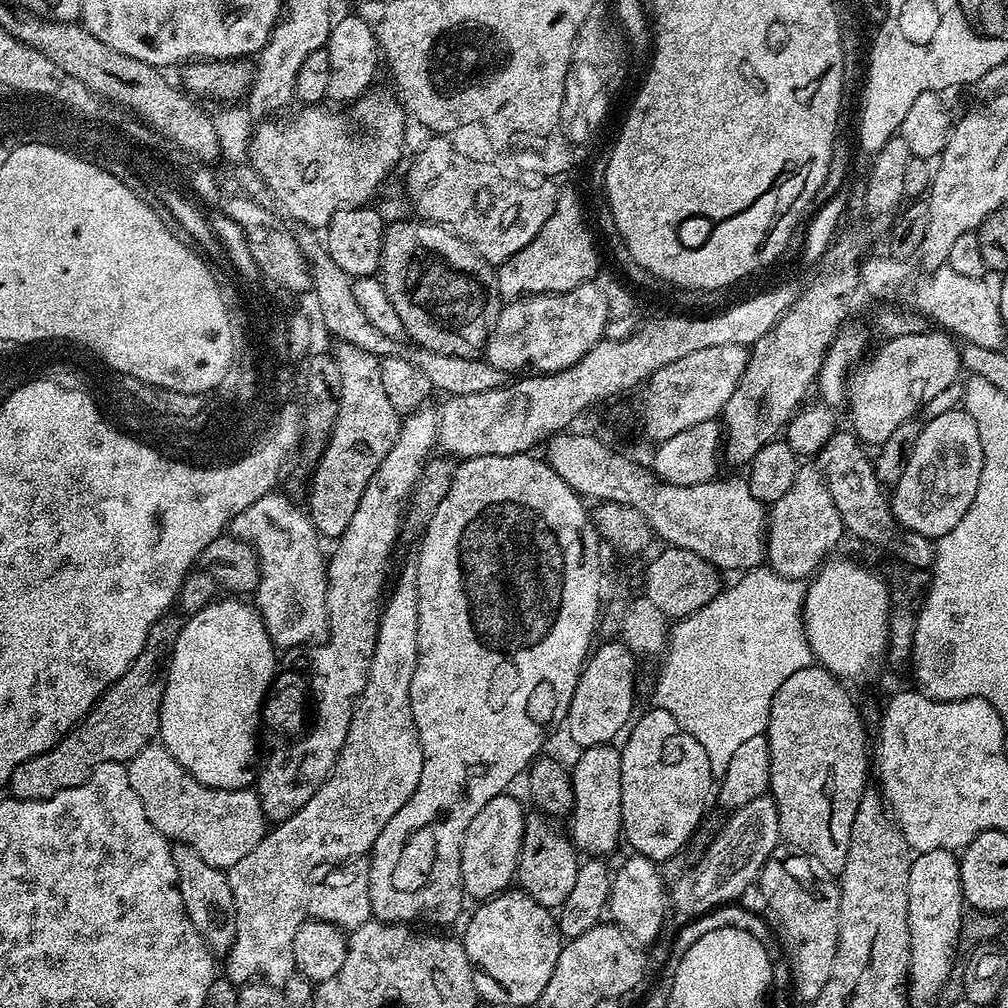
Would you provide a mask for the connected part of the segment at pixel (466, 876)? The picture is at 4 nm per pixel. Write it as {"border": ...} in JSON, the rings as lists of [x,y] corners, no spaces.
{"border":[[[511,794],[495,796],[474,814],[474,822],[464,835],[460,851],[460,869],[465,893],[476,902],[483,902],[489,896],[496,896],[516,880],[516,867],[520,847],[524,841],[524,817],[526,809]]]}

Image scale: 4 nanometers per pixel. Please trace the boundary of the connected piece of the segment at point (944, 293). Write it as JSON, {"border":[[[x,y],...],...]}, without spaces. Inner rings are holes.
{"border":[[[946,266],[935,269],[929,276],[932,277],[925,282],[924,288],[920,288],[916,292],[917,306],[915,307],[922,310],[923,315],[929,321],[935,322],[937,320],[940,323],[937,325],[940,325],[949,333],[955,334],[961,341],[973,344],[974,346],[999,349],[1001,347],[1000,343],[1004,340],[1006,321],[1000,317],[1000,301],[997,293],[993,289],[991,292],[984,280],[975,280],[974,278],[966,278],[962,274],[954,274],[954,270],[950,270]]]}

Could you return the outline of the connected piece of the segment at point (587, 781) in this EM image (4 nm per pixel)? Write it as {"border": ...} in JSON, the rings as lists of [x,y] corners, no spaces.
{"border":[[[615,743],[599,744],[583,749],[576,765],[571,765],[574,806],[570,823],[570,839],[588,858],[608,858],[622,844],[622,758]]]}

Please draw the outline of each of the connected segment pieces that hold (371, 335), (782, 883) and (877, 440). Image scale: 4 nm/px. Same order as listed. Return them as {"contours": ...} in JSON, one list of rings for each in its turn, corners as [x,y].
{"contours":[[[[288,220],[287,225],[303,252],[312,280],[312,295],[314,294],[316,298],[322,318],[320,322],[331,337],[336,336],[335,339],[341,343],[358,346],[359,349],[381,358],[392,356],[405,359],[410,366],[417,367],[422,374],[425,374],[435,391],[442,391],[448,396],[485,393],[486,390],[502,388],[510,382],[509,373],[496,369],[484,358],[438,355],[434,351],[421,348],[420,345],[413,345],[382,334],[359,309],[358,302],[354,299],[352,278],[340,266],[335,265],[334,258],[330,257],[321,235],[315,229],[306,227],[296,220]]],[[[779,858],[764,863],[764,869],[758,877],[759,888],[761,898],[768,903],[769,910],[780,923],[782,936],[784,931],[786,959],[790,965],[791,983],[795,985],[794,992],[796,988],[795,995],[800,995],[805,1002],[814,1001],[818,994],[822,994],[822,986],[830,982],[830,970],[838,950],[839,899],[827,900],[824,896],[815,896]]],[[[936,331],[885,339],[872,361],[870,356],[867,363],[851,373],[846,408],[852,411],[851,431],[865,445],[880,446],[886,442],[898,426],[915,417],[924,404],[958,380],[962,367],[957,341],[947,331]]]]}

